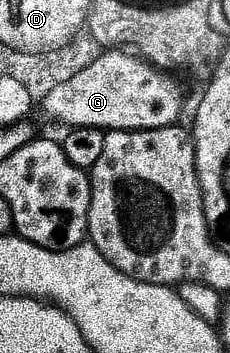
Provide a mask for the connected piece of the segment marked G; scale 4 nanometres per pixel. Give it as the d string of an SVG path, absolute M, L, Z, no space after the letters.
M104 51L93 65L77 71L74 79L54 87L54 91L50 91L50 95L43 98L42 105L54 120L66 121L68 126L78 129L165 129L176 125L184 113L184 89L172 77L175 76L171 72L153 65L151 61L145 61L139 55L128 51Z

